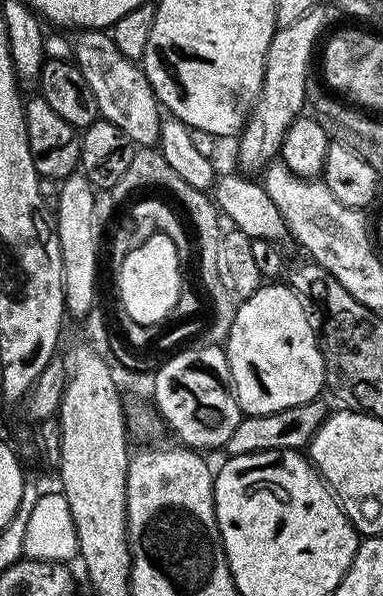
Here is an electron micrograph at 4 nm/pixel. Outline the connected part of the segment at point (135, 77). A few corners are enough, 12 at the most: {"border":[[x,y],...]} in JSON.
{"border":[[79,29],[73,61],[100,116],[140,148],[165,115],[142,66],[106,30]]}

